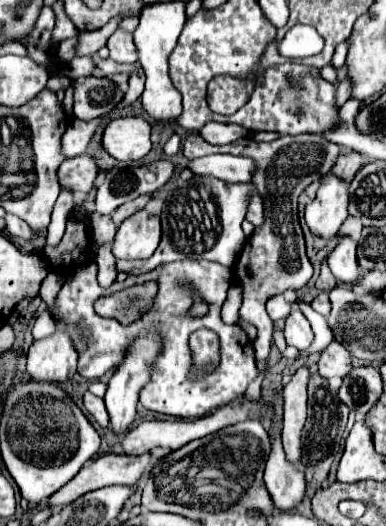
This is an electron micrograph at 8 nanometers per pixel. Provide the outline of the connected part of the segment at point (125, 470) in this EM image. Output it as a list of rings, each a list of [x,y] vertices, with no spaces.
[[[105,454],[105,456],[99,456],[99,458],[91,460],[91,462],[87,462],[79,470],[79,474],[73,478],[73,482],[67,482],[61,490],[57,490],[53,496],[49,496],[45,508],[51,510],[51,508],[57,508],[57,506],[65,506],[65,504],[77,500],[85,492],[91,492],[91,490],[97,490],[97,488],[105,488],[105,486],[113,486],[113,484],[135,486],[151,470],[151,466],[153,464],[151,464],[149,454],[143,454],[143,456],[129,456],[129,454]]]

